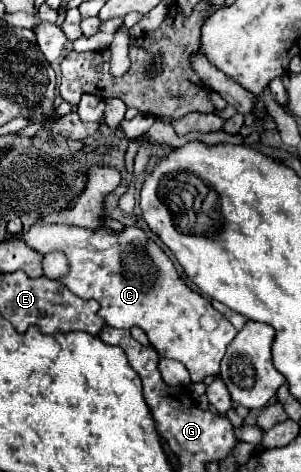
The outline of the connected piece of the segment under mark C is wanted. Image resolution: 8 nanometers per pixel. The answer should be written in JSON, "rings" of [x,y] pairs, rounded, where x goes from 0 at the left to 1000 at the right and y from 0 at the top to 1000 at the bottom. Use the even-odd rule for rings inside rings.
{"rings":[[[110,475],[76,500],[83,513],[123,534],[209,534],[236,555],[236,572],[209,585],[216,602],[262,631],[309,631],[336,644],[329,669],[375,695],[462,691],[495,725],[542,758],[575,758],[615,771],[641,809],[674,809],[728,792],[728,767],[748,754],[754,729],[787,712],[787,699],[754,674],[741,674],[694,636],[635,614],[575,551],[535,521],[502,508],[482,487],[455,479],[415,479],[402,492],[375,492],[389,517],[355,530],[322,530],[302,517],[316,487],[223,479],[223,475]],[[701,665],[721,678],[708,703],[681,703],[661,691],[668,669]]]}

